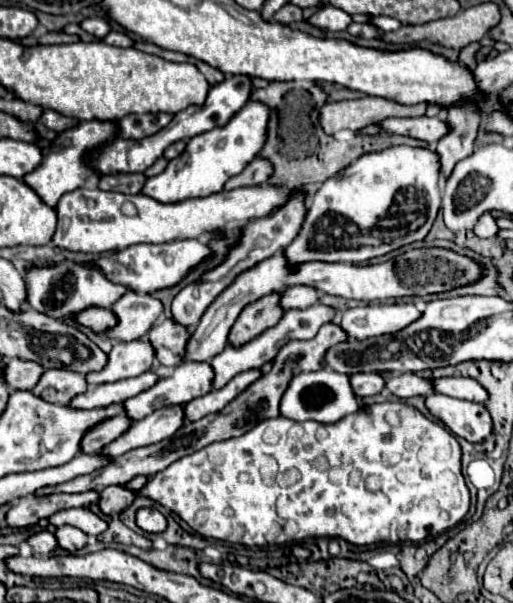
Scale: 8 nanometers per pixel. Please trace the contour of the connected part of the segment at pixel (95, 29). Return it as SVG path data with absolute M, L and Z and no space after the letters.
M95 16L95 18L87 18L87 20L83 20L83 22L81 22L81 28L83 28L85 32L97 36L97 38L107 36L107 32L111 30L111 28L109 28L109 22L107 22L105 18L97 18L97 16Z

